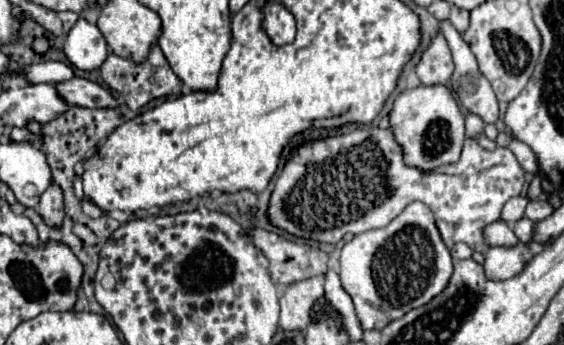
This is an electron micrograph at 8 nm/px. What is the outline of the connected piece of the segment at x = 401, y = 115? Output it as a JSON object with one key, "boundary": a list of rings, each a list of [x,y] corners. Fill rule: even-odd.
{"boundary":[[[418,86],[404,90],[390,112],[390,128],[404,148],[404,160],[420,170],[434,170],[460,158],[464,142],[464,114],[448,86]]]}

